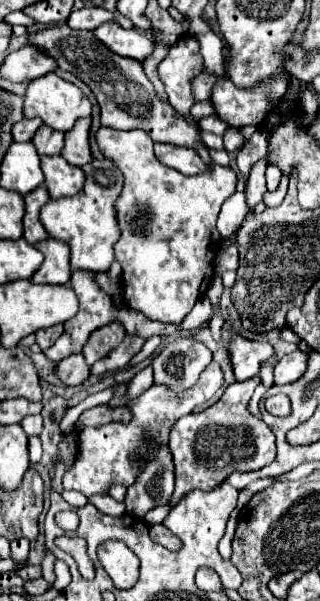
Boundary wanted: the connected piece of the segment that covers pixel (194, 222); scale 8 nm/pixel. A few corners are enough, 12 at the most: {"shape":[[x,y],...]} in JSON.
{"shape":[[99,127],[127,307],[181,325],[211,283],[233,169],[193,176]]}

